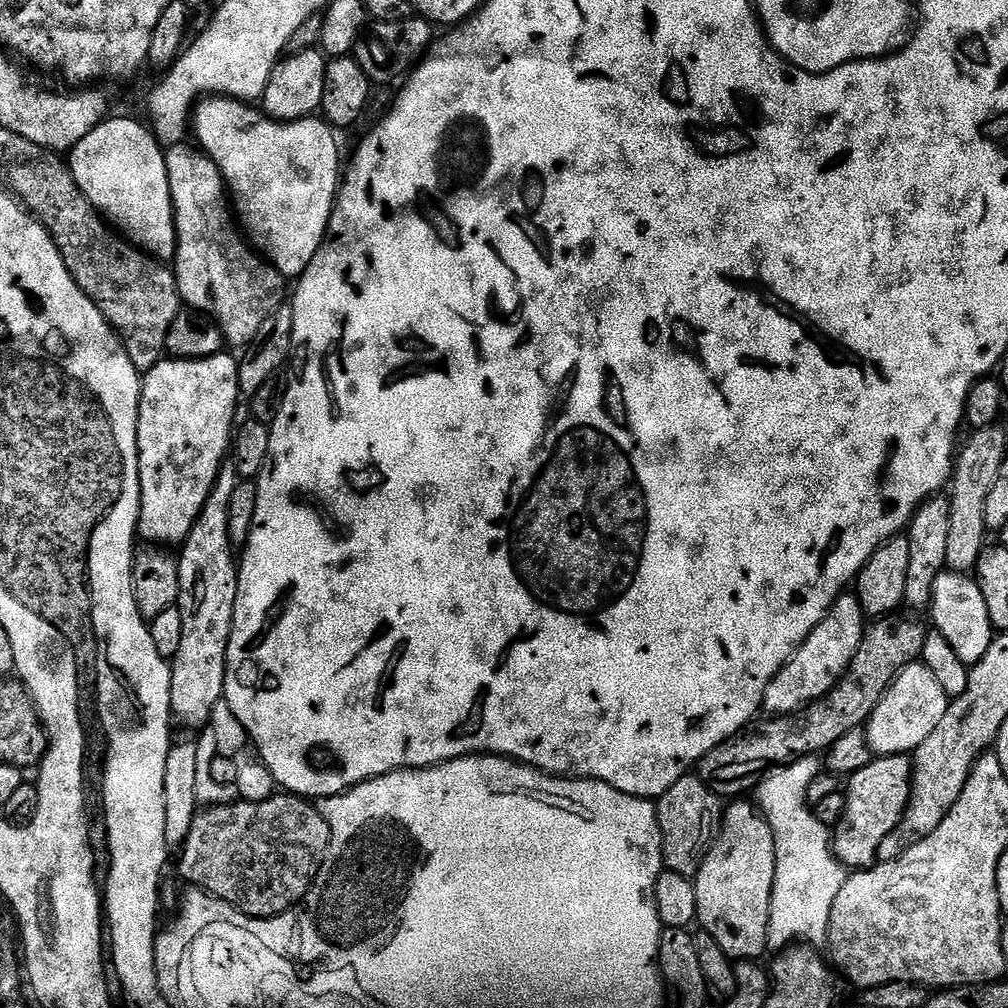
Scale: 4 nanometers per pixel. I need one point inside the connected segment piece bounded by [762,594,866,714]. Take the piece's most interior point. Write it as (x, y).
(819, 664)

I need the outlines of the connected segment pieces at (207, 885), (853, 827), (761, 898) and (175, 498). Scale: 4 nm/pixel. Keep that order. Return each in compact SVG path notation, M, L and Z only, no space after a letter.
M275 794L266 798L265 801L246 801L237 799L230 804L213 804L204 806L197 811L195 817L190 822L189 833L186 834L180 852L180 872L189 881L187 882L193 888L200 888L204 892L211 892L218 900L225 900L232 908L237 908L242 914L254 916L257 920L266 920L270 916L280 916L288 909L296 907L308 888L312 884L312 879L316 877L316 871L320 869L320 863L324 861L324 855L330 842L330 826L324 820L324 815L320 813L319 807L315 803L309 802L305 797L293 796L291 794Z
M907 755L876 756L862 770L852 773L846 780L848 797L844 800L844 813L832 832L832 853L848 870L863 870L877 863L878 846L886 834L898 826L912 793L912 761Z
M736 798L723 809L722 823L718 835L704 855L702 866L696 872L694 883L698 910L696 918L701 929L714 938L714 942L724 952L725 957L736 962L752 962L768 948L768 923L770 922L770 898L774 890L774 870L776 869L776 847L768 819L755 803L747 804L747 799Z
M222 351L201 360L161 359L143 373L138 410L138 454L140 455L140 523L138 532L153 545L179 545L190 534L209 490L234 439L236 399L242 393L238 382L237 357Z

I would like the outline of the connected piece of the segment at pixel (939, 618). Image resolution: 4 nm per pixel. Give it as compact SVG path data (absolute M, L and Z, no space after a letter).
M951 570L941 572L934 582L931 612L931 627L940 632L946 642L950 642L954 654L958 654L964 664L977 664L986 654L986 650L990 650L994 639L990 610L986 610L986 598L982 598L982 590L971 575Z

